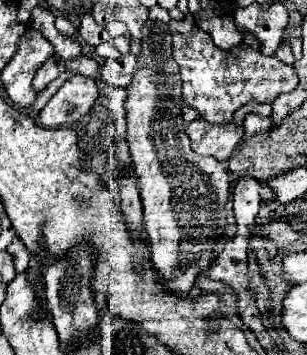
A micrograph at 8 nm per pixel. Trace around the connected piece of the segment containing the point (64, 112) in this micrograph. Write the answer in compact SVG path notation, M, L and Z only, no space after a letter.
M79 74L71 76L39 112L39 120L47 128L73 124L75 120L79 120L79 116L85 116L91 110L97 94L99 92L93 78L85 78Z

